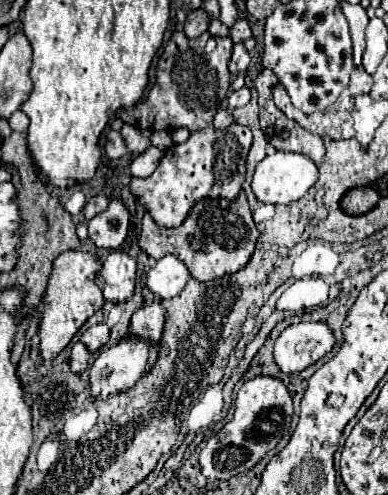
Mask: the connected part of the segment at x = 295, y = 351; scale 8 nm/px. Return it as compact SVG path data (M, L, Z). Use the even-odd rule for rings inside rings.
M295 323L277 337L273 357L283 373L297 373L317 363L333 345L333 333L325 323Z

